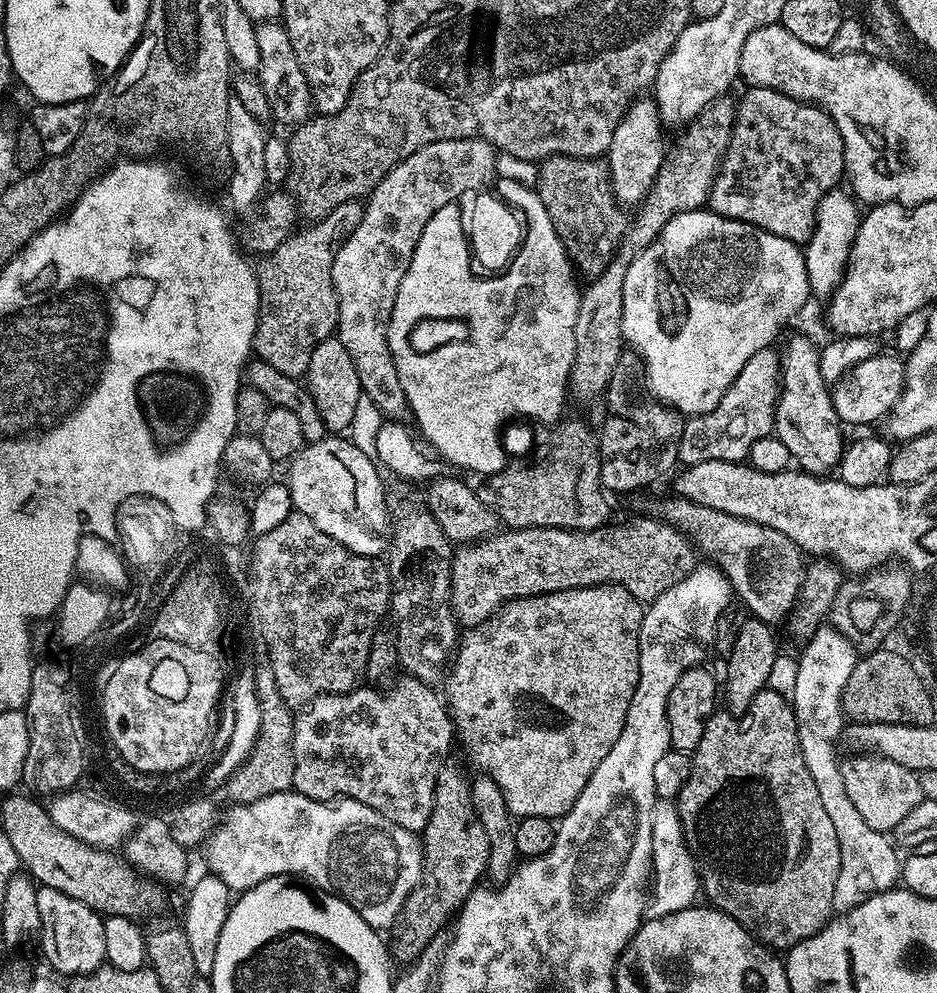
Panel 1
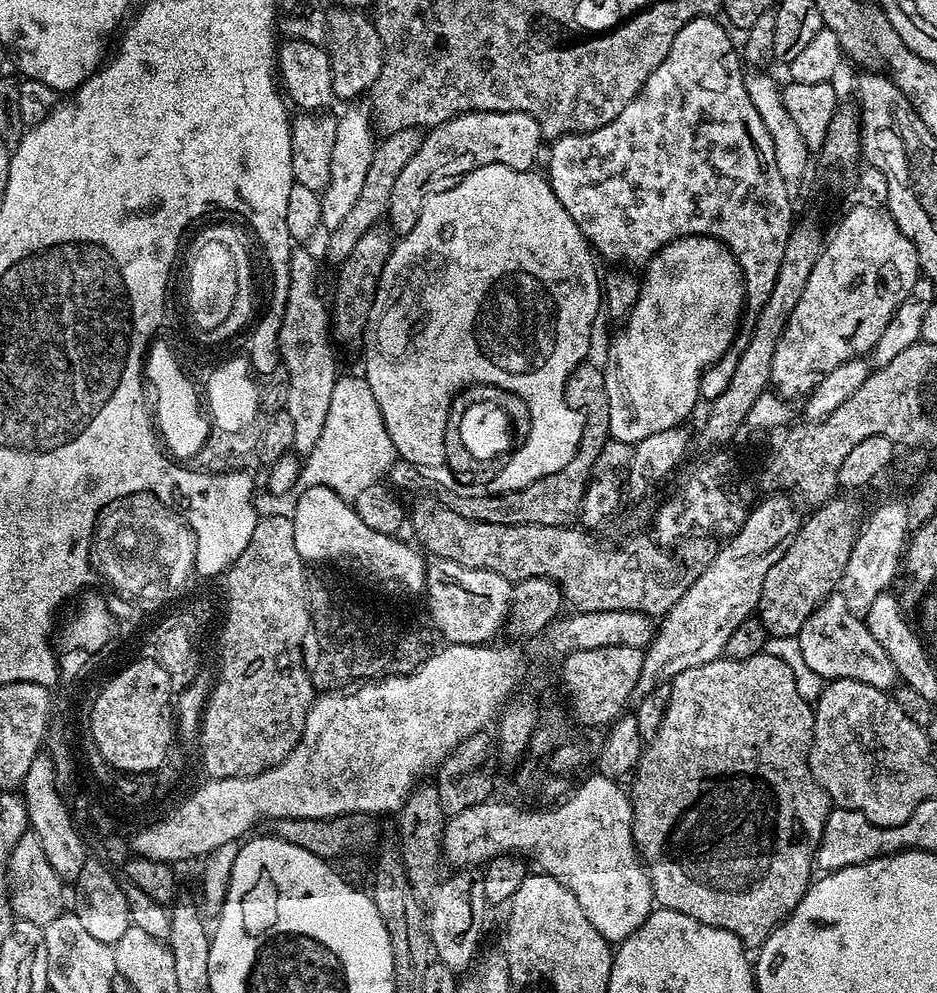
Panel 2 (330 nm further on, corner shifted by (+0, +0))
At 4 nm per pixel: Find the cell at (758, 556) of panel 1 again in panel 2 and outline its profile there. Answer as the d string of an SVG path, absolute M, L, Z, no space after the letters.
M837 590L831 592L806 618L798 637L802 646L802 658L810 665L814 674L829 680L857 680L875 688L892 690L897 687L898 677L890 654L882 650L878 638L870 634L867 623L853 616L846 598Z

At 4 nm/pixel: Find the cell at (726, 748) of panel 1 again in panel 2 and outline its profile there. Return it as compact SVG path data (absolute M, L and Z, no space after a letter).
M766 651L754 658L711 660L702 666L682 670L682 674L678 674L670 683L672 689L670 704L666 706L666 718L662 718L658 734L654 734L654 738L647 741L630 780L632 837L636 850L640 853L644 867L648 869L652 895L659 907L686 914L706 926L732 932L744 943L745 949L759 950L772 929L796 909L798 902L802 902L813 883L816 848L830 811L826 790L818 786L808 761L812 749L813 705L806 698L802 698L802 694L798 694L798 685L794 683L794 674L790 674L790 666L786 666L786 662L781 662Z

